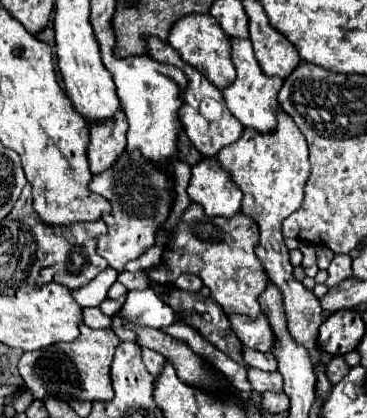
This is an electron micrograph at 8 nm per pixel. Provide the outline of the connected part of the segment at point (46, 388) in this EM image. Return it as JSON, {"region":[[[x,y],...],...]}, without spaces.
{"region":[[[80,322],[80,336],[68,344],[52,344],[44,350],[24,352],[18,362],[18,372],[34,398],[58,400],[110,400],[114,396],[110,382],[110,364],[120,338],[112,330],[94,330]]]}

